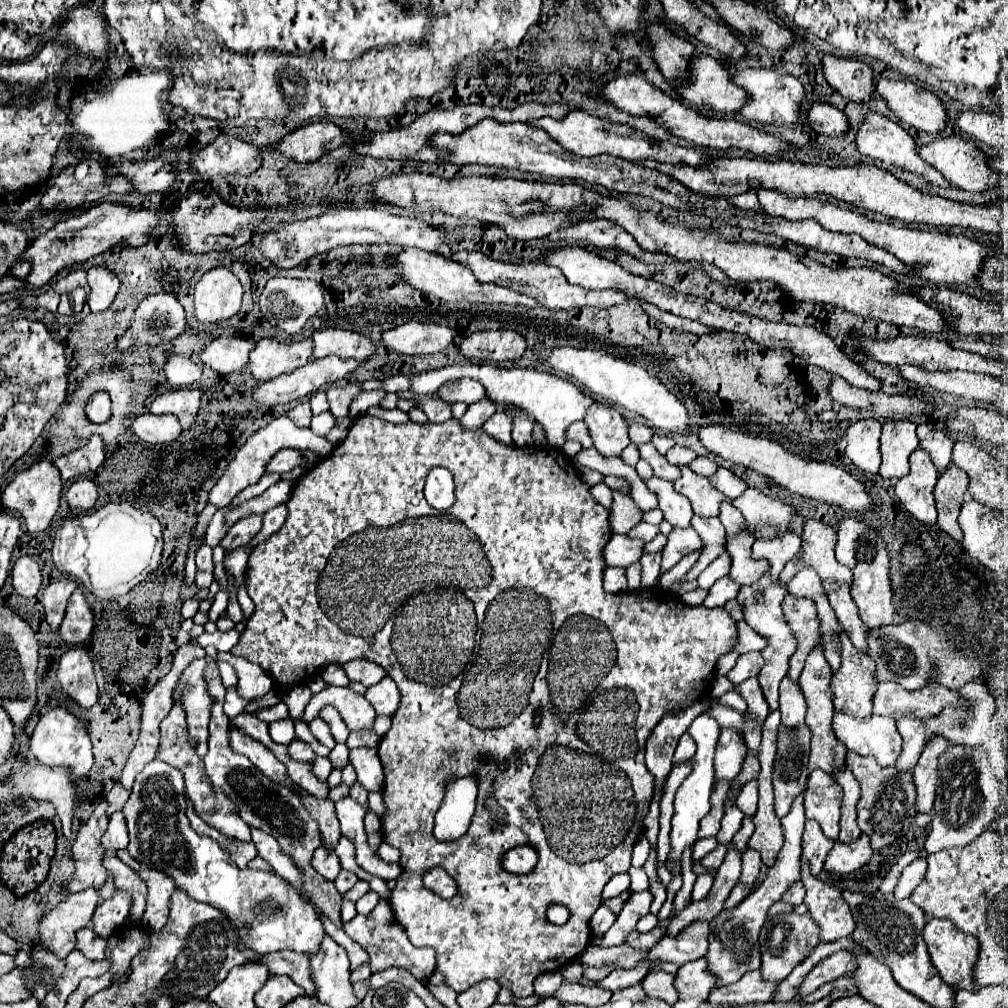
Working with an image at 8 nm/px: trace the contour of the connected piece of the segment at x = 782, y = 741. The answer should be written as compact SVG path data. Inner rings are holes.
M806 725L796 731L780 727L778 753L774 761L774 811L778 817L788 815L794 797L806 789L808 749L810 729Z

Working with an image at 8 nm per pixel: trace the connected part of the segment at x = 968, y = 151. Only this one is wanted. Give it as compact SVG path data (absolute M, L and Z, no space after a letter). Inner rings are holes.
M942 137L942 139L936 139L934 143L920 147L920 157L928 165L932 165L934 169L938 169L942 173L942 177L946 177L950 183L954 183L956 187L960 187L964 191L984 193L990 187L996 187L998 185L996 177L992 177L988 159L968 139L962 139L962 137Z

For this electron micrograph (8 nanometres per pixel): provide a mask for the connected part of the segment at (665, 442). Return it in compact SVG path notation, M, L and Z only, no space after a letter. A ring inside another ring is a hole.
M652 435L652 445L658 449L660 455L666 455L666 451L674 445L674 439L666 435Z

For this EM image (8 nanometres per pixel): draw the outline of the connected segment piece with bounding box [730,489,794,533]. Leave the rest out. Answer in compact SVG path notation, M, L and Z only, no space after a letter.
M746 489L740 497L732 499L730 503L736 509L740 509L744 519L748 519L750 523L764 519L768 523L774 523L780 529L780 533L788 529L790 515L794 513L792 507L788 507L782 501L776 501L772 497L766 497L764 493L756 491L756 489Z

